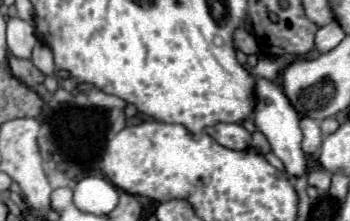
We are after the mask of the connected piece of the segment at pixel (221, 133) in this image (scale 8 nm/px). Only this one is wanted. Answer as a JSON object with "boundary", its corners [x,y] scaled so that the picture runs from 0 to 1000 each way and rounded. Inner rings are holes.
{"boundary":[[[623,561],[583,588],[600,606],[623,652],[663,670],[663,679],[703,679],[714,661],[714,597],[697,570],[674,561]]]}

